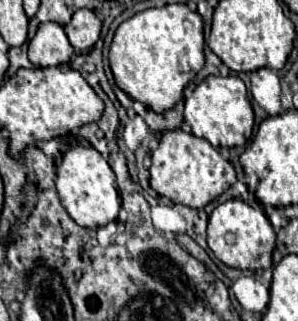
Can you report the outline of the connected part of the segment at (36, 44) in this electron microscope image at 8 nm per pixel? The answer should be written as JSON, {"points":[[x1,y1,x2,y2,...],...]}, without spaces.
{"points":[[45,22,39,26,35,38,29,42,29,60,33,66,61,66,73,56,73,46,67,40,63,26]]}

